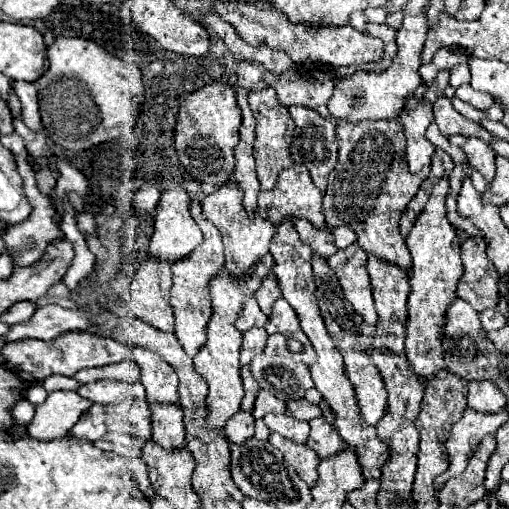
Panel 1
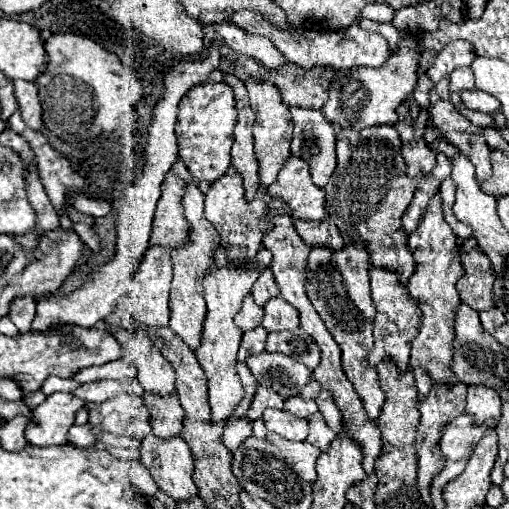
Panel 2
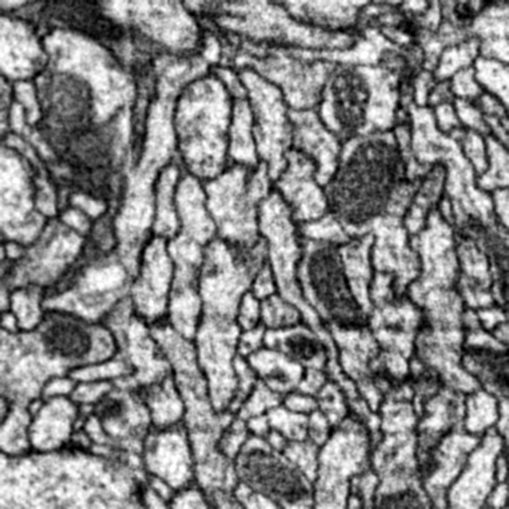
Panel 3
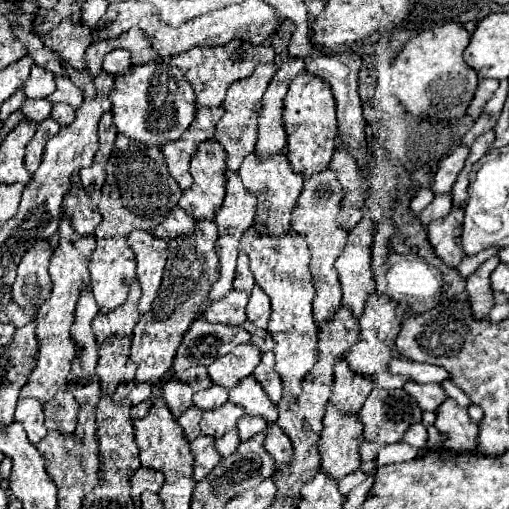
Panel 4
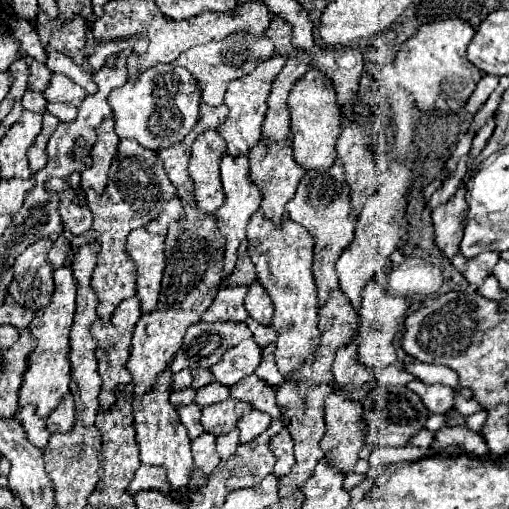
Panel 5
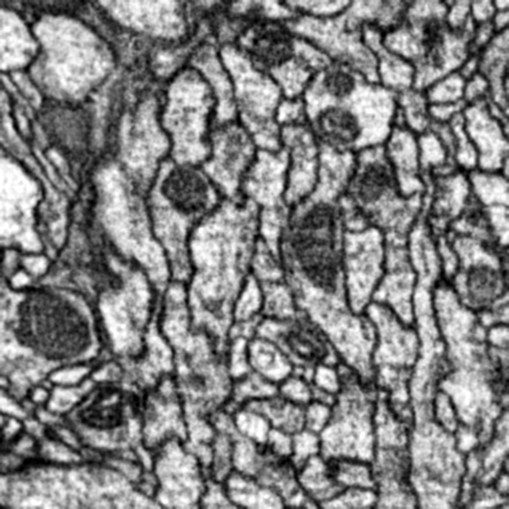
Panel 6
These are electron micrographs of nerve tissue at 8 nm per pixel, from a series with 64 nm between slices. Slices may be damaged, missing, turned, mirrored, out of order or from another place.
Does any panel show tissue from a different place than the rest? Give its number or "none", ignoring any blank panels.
none

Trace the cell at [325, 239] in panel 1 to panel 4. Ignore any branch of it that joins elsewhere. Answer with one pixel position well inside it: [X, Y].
[177, 224]

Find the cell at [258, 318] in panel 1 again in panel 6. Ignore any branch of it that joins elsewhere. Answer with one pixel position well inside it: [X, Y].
[251, 300]

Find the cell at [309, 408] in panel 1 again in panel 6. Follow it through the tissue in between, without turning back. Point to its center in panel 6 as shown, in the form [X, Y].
[298, 391]

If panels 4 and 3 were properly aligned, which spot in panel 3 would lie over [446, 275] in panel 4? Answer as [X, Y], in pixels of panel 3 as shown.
[62, 275]

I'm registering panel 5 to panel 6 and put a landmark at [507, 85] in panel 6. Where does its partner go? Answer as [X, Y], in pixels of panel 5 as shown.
[1, 85]

